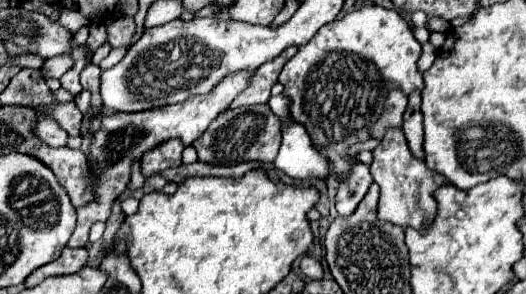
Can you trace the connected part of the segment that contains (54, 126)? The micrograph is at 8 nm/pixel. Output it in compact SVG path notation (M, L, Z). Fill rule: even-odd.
M37 110L37 120L33 124L33 134L43 140L49 146L65 146L67 144L67 132L49 116Z

